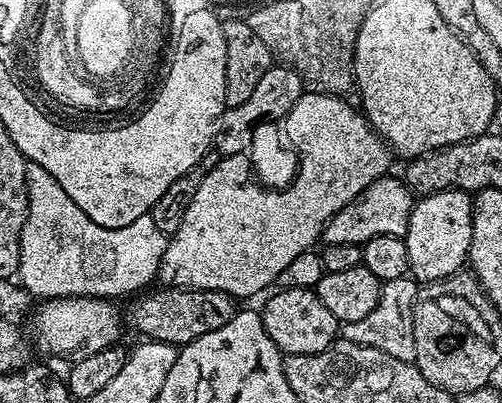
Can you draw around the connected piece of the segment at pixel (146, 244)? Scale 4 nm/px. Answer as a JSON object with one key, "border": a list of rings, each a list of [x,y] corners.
{"border":[[[32,163],[26,164],[25,174],[29,210],[21,232],[21,254],[16,272],[22,288],[37,299],[50,297],[118,299],[117,297],[125,297],[128,293],[140,294],[149,287],[144,285],[154,284],[165,254],[167,234],[159,231],[159,227],[155,227],[152,216],[140,217],[135,219],[135,223],[127,223],[127,227],[118,229],[99,227],[99,223],[87,219],[87,215],[83,215],[83,211],[79,211],[75,203],[71,203],[71,195],[67,195],[67,191],[63,191],[57,180],[47,171],[43,171],[43,167]]]}

